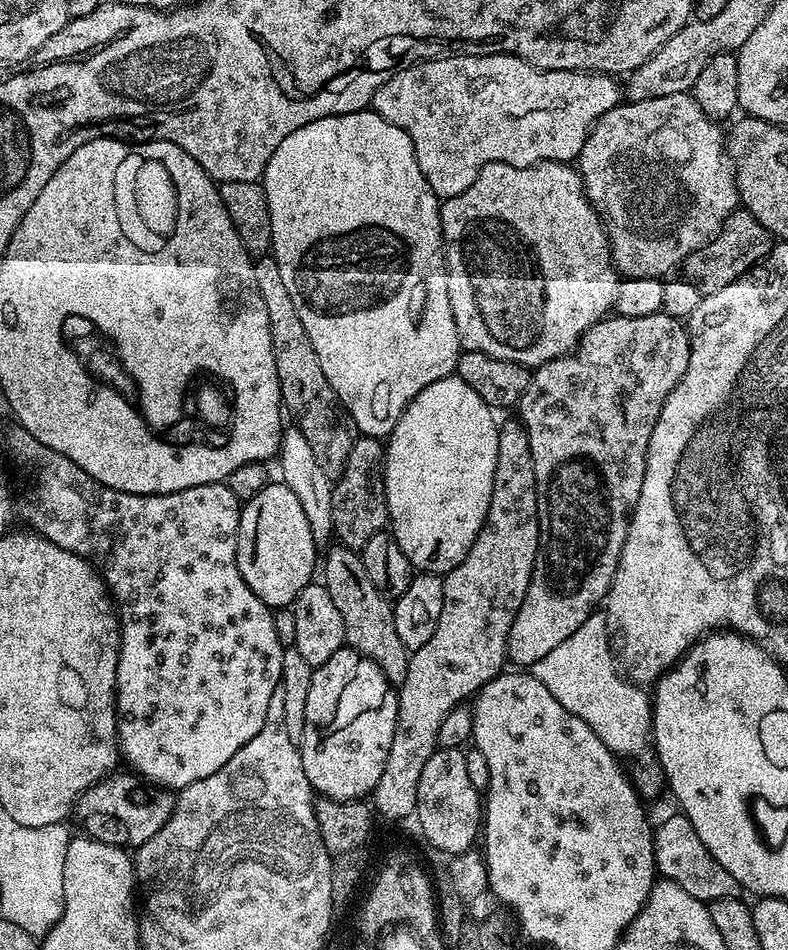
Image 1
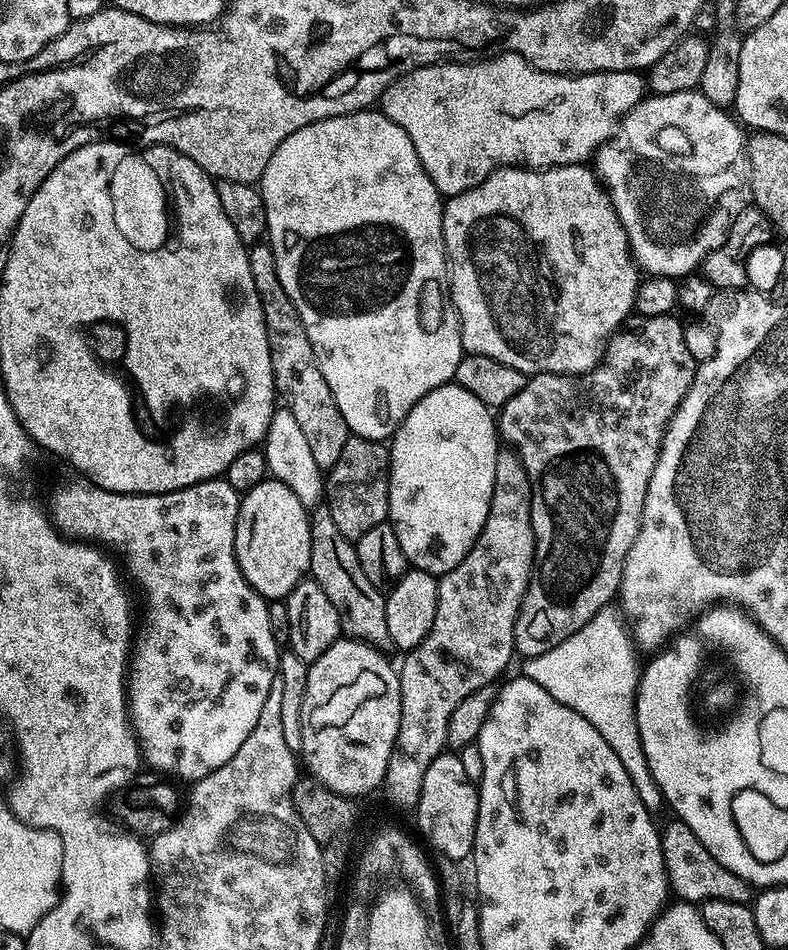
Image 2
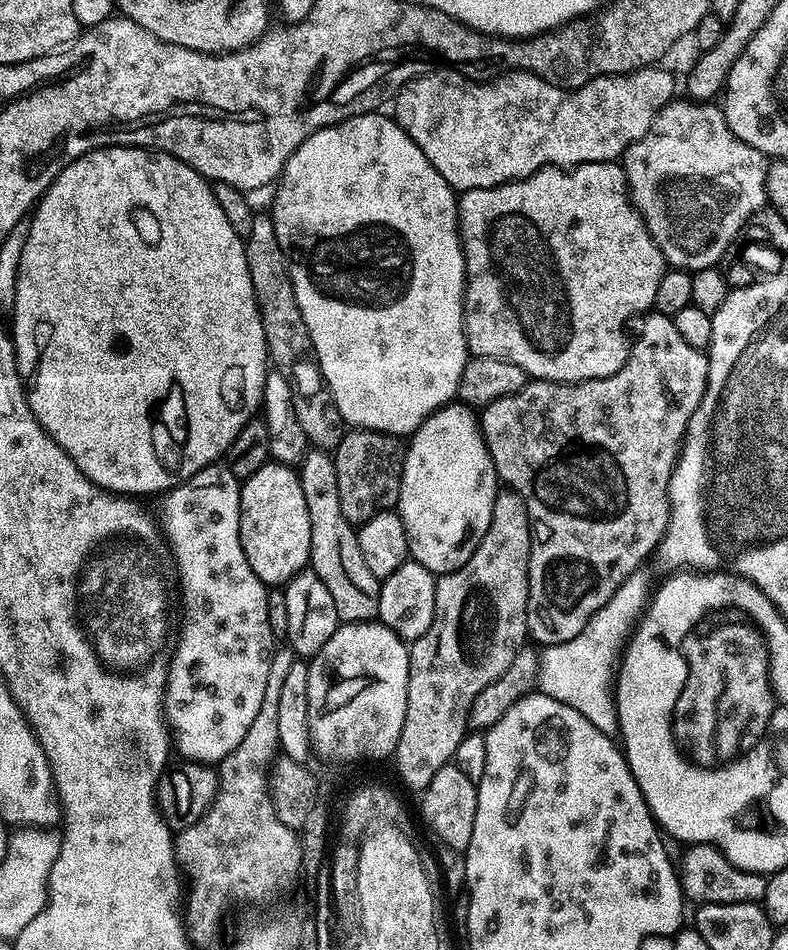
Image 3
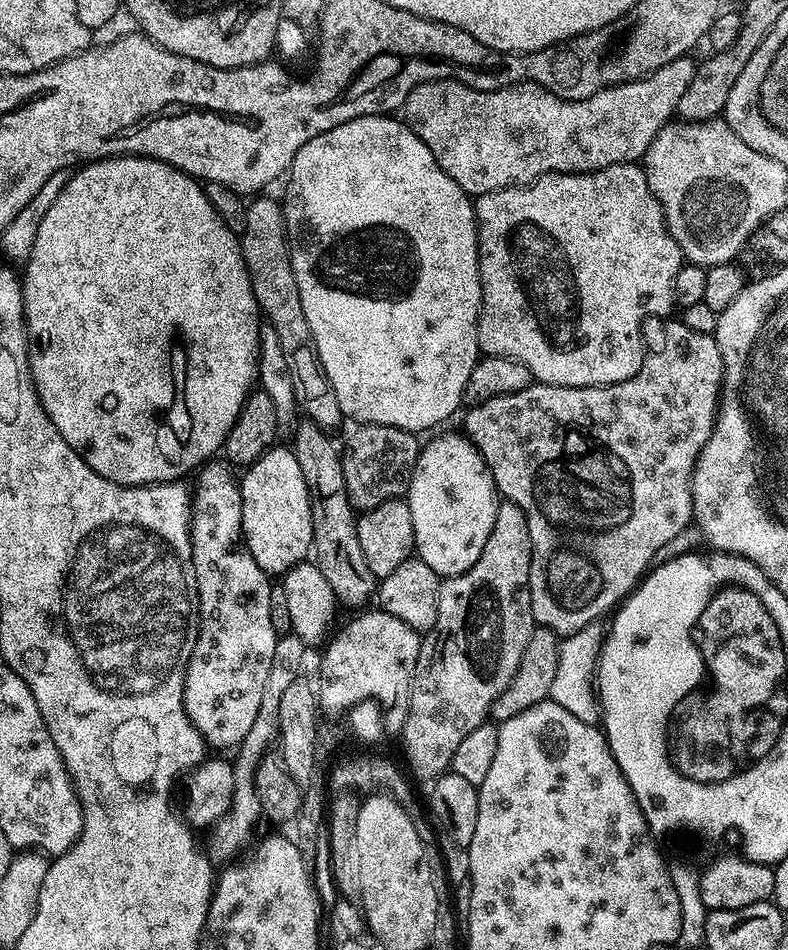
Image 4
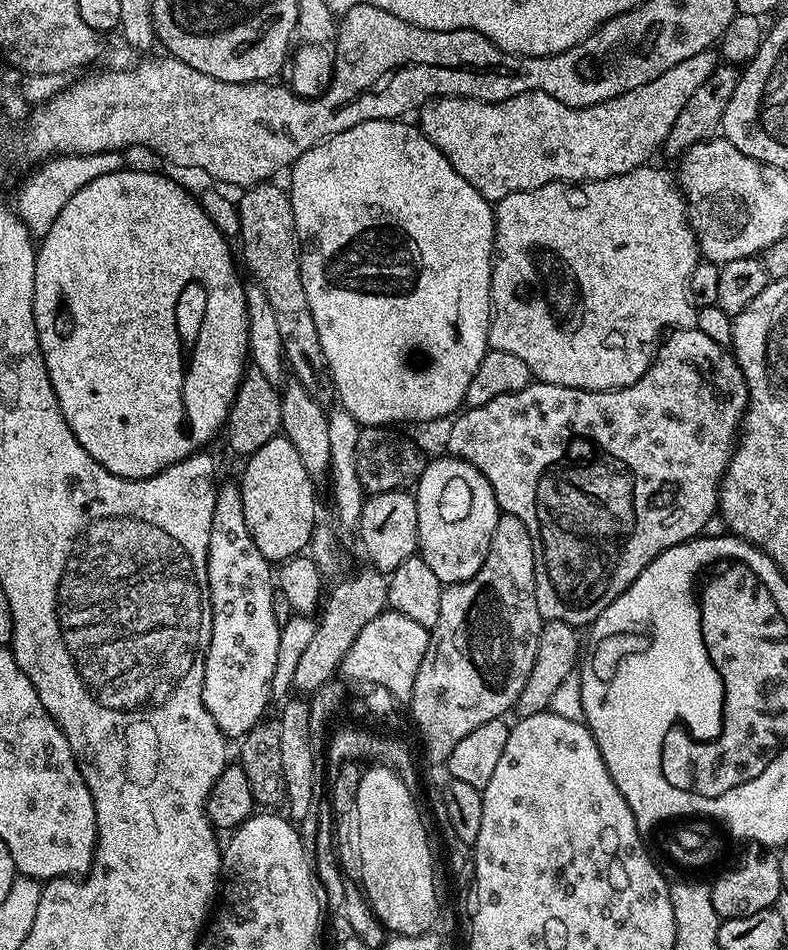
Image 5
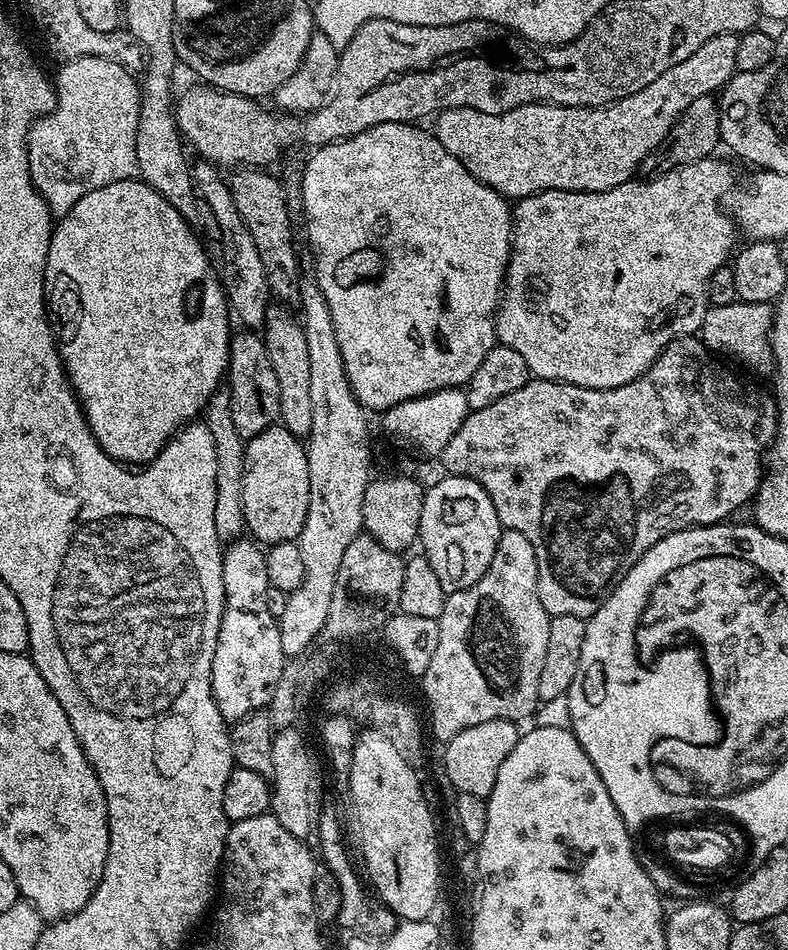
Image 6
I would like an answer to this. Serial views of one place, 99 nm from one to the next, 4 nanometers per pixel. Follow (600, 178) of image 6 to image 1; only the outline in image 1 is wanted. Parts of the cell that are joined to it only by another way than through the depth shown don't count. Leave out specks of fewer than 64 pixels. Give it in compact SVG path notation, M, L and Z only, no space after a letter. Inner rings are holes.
M495 52L489 56L440 54L437 60L401 67L372 96L371 111L386 122L394 122L414 142L414 154L430 190L446 201L462 194L488 164L509 164L529 168L549 162L572 162L579 157L586 138L598 118L622 100L622 88L603 72L546 70L527 64L517 56Z

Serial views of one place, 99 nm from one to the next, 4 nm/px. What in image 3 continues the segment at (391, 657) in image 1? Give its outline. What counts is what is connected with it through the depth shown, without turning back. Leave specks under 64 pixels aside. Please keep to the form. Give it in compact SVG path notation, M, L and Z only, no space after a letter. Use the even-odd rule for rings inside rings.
M308 450L298 464L302 494L306 498L306 514L310 514L310 561L311 571L322 578L330 598L334 598L334 610L345 624L366 624L380 615L378 598L380 581L366 567L362 558L362 546L358 546L357 529L342 514L338 503L338 474L335 459L324 450Z

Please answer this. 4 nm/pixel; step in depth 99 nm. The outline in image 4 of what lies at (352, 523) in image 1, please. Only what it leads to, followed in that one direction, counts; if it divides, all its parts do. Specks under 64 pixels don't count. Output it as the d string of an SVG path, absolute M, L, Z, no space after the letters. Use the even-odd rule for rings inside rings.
M357 423L356 428L342 440L340 461L342 474L346 478L346 494L357 513L369 512L382 502L390 502L407 497L412 481L412 472L416 469L416 459L422 447L417 433L407 432L394 426Z

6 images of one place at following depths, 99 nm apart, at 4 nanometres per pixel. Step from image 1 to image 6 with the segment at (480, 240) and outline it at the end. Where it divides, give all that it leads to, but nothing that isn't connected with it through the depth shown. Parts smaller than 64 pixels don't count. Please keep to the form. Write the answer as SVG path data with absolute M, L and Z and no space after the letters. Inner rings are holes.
M709 158L678 166L661 176L633 178L622 186L614 186L605 192L567 192L551 188L515 201L511 209L512 253L508 255L508 267L504 269L504 286L496 310L497 341L510 346L510 350L518 350L518 354L526 358L526 366L533 377L555 380L562 384L577 384L583 388L617 388L641 376L664 353L664 347L677 340L679 336L699 333L706 311L704 290L710 274L725 267L734 252L733 217L729 213L727 216L719 208L720 199L728 191L733 191L732 168L716 159Z

